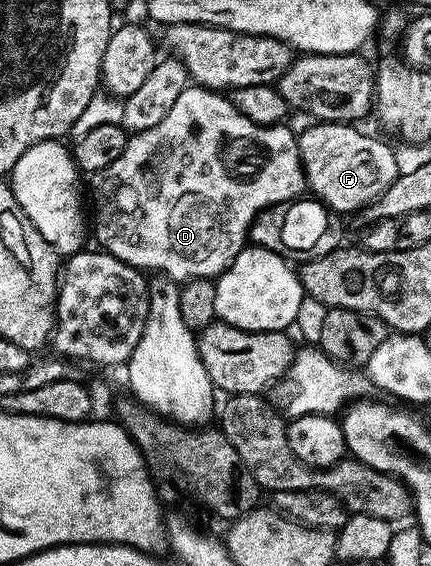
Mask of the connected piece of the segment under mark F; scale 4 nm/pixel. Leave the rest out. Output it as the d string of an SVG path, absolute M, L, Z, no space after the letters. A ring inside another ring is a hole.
M316 121L304 132L299 132L300 162L304 165L307 186L311 194L319 199L326 207L332 208L337 213L356 211L368 206L369 203L379 199L380 194L395 181L398 168L396 168L396 155L380 139L372 135L363 135L359 126L347 123L325 123Z

